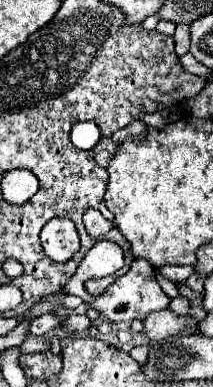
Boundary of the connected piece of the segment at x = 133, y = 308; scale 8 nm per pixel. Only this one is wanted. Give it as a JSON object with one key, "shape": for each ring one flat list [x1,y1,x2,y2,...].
{"shape":[[134,259,130,266,130,271,126,275,118,277,112,285,108,285,108,289,102,295,93,297,87,291,86,293,78,291,78,295,82,295,80,298,84,302,90,307,102,311,104,317,108,317,114,323,130,323,132,319,144,319,148,313,166,309,168,303,170,303,170,297,160,289,160,285,156,281,154,267,145,259]]}

